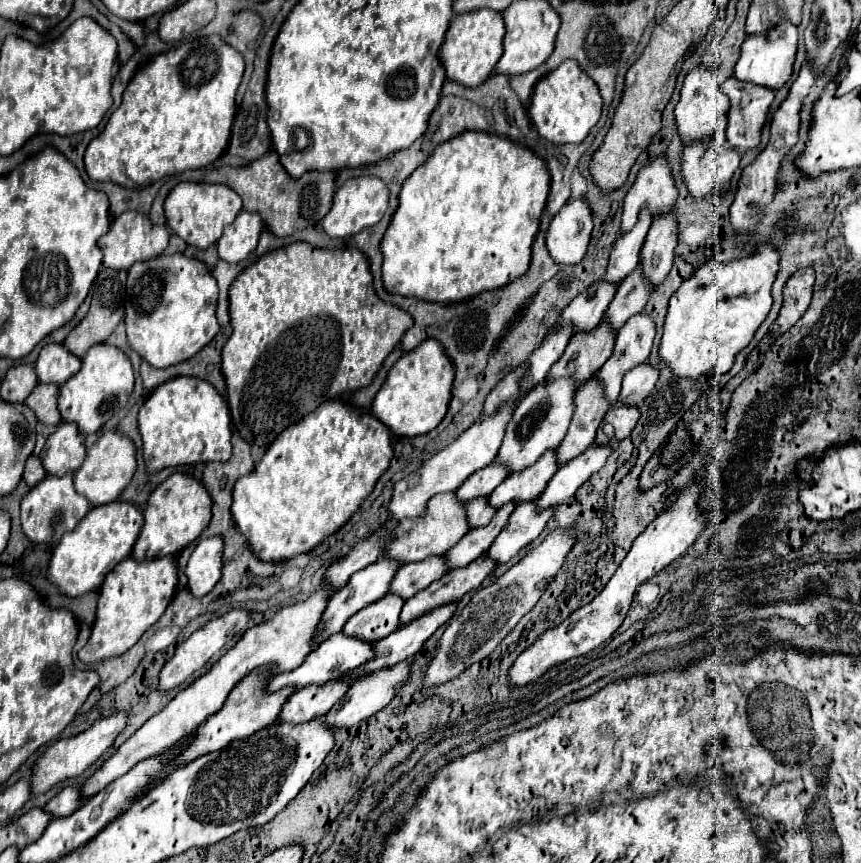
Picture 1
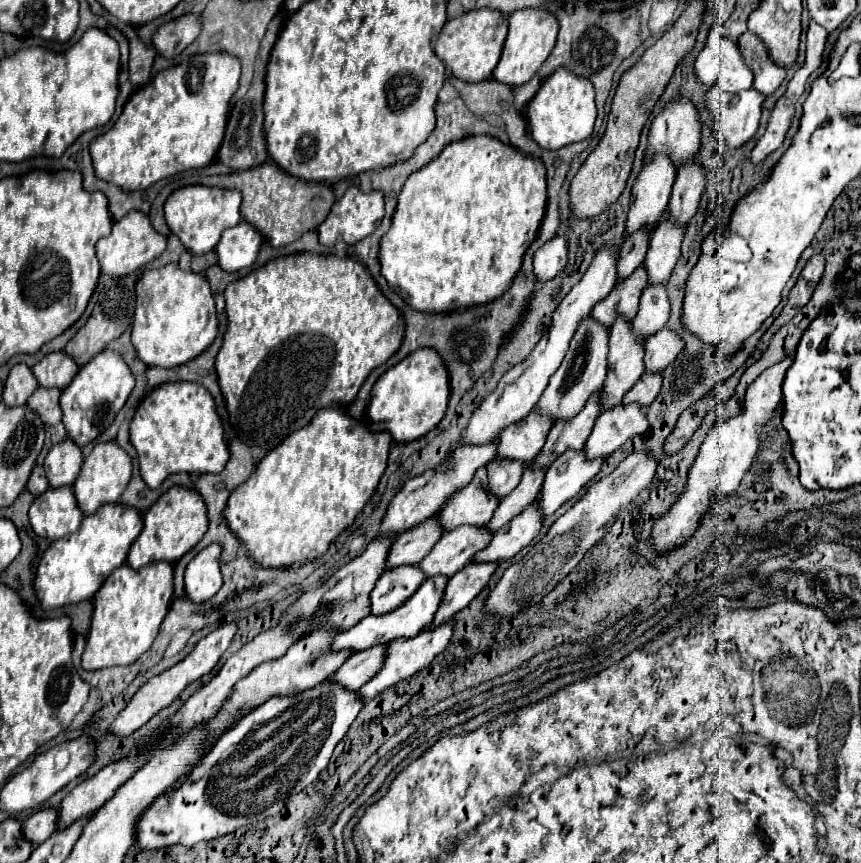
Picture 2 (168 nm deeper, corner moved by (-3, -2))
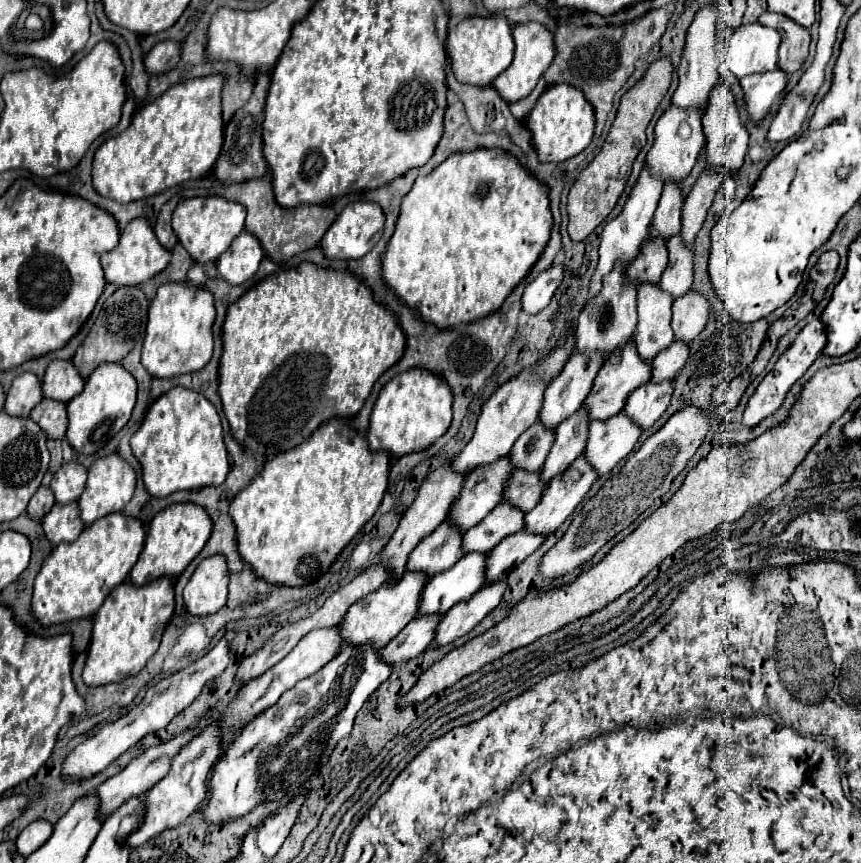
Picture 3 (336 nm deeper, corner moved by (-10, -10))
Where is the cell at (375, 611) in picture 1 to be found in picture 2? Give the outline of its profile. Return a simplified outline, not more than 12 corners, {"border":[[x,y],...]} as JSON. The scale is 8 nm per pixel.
{"border":[[418,565],[388,569],[372,591],[372,613],[412,597],[426,575]]}

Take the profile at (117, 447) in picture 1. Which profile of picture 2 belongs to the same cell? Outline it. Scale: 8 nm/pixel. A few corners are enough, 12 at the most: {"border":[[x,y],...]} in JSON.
{"border":[[98,443],[72,485],[82,513],[116,503],[132,475],[130,455]]}

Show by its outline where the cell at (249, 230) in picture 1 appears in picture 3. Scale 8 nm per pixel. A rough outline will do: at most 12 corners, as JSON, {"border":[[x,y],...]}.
{"border":[[243,231],[217,259],[229,285],[251,279],[263,259],[261,243]]}

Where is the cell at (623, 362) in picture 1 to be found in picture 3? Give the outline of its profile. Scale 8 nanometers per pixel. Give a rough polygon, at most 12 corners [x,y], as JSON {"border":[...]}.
{"border":[[679,235],[667,241],[661,289],[683,297],[693,283],[693,251]]}

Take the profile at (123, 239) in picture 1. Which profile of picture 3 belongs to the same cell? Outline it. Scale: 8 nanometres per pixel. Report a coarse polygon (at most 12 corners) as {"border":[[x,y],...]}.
{"border":[[133,219],[101,255],[107,283],[139,285],[171,253],[147,219]]}

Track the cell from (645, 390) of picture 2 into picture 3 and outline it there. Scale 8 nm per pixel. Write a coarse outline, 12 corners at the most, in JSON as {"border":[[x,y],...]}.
{"border":[[671,343],[651,363],[651,381],[675,381],[689,345]]}

